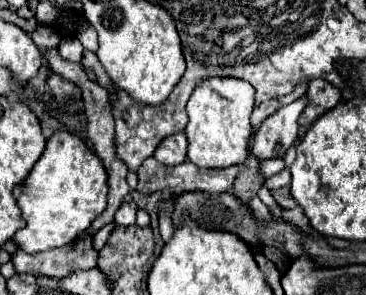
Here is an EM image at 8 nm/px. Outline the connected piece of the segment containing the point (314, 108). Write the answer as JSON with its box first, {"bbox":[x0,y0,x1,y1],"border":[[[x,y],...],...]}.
{"bbox":[299,80,341,128],"border":[[[311,80],[305,92],[305,98],[307,98],[307,106],[299,118],[301,128],[309,128],[315,122],[315,118],[335,108],[341,100],[341,92],[325,80]]]}

